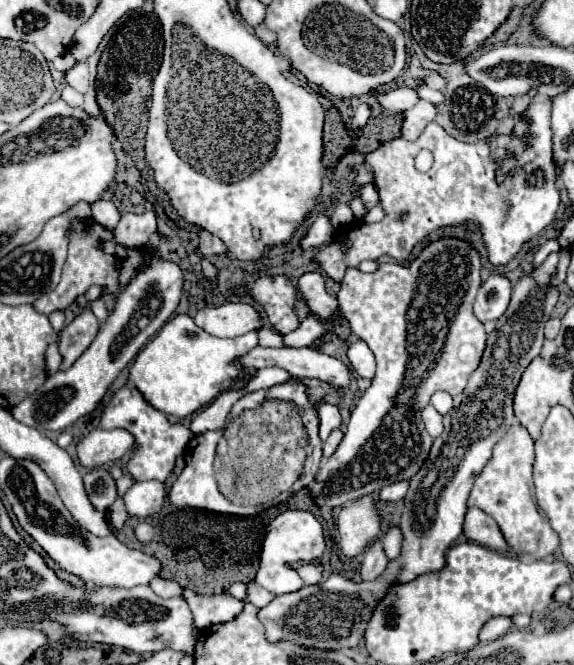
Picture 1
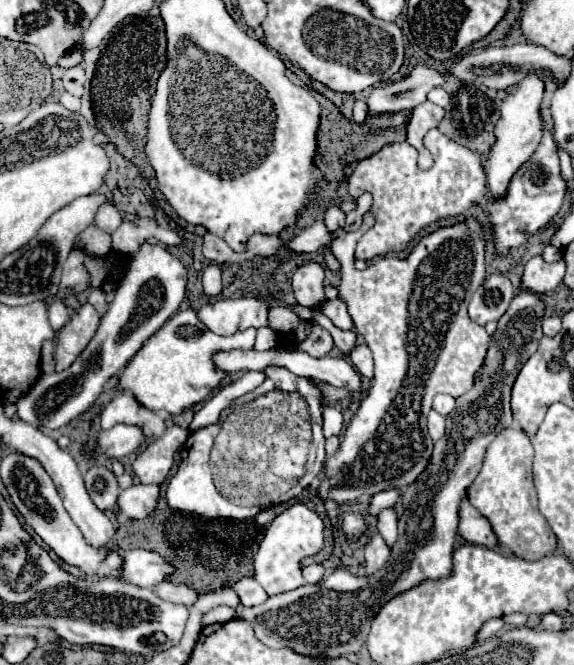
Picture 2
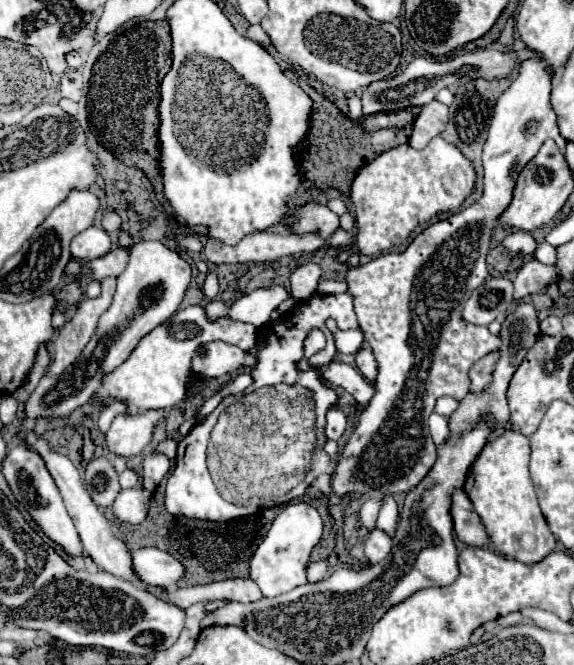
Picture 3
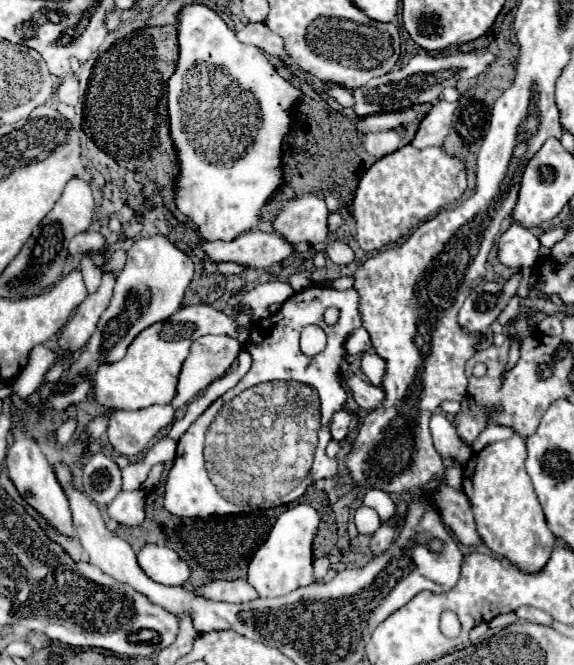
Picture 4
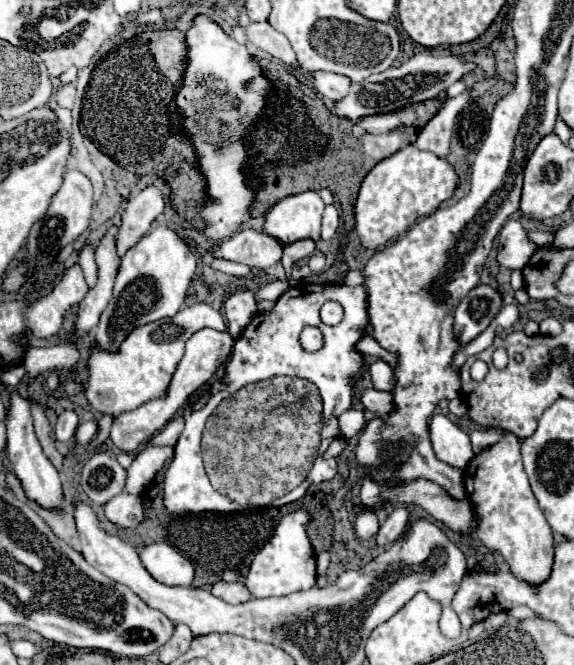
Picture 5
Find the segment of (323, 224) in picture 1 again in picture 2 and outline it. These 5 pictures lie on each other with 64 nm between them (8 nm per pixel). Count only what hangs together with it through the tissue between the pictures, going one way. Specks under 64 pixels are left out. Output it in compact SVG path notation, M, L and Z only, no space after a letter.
M316 220L312 226L308 226L306 230L302 230L288 244L288 248L294 250L294 252L318 252L320 248L330 246L330 242L332 242L330 230L324 226L322 220Z

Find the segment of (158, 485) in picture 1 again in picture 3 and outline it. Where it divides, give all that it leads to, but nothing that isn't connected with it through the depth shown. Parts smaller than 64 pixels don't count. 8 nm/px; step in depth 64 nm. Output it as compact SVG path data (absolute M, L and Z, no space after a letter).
M130 488L122 490L114 502L114 514L120 522L128 524L140 524L150 508L152 492L146 488Z

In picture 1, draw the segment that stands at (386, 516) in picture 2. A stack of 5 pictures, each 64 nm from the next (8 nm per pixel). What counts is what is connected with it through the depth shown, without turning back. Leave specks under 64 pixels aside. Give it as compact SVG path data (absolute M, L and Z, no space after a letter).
M390 528L382 536L382 544L384 544L384 552L386 552L388 560L400 558L400 554L402 554L402 532L398 528Z

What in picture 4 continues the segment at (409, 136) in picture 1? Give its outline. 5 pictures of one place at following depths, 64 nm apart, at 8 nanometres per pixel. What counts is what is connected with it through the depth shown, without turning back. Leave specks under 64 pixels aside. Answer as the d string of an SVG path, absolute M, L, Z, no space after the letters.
M438 100L432 104L428 114L418 126L418 132L412 140L414 148L426 148L426 146L442 146L444 136L450 132L452 124L452 114L454 114L456 104Z

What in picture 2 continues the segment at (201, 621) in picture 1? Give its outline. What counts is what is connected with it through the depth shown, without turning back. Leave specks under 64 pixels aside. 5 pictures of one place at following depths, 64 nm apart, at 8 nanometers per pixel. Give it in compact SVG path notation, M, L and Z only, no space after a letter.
M216 606L212 608L210 612L206 612L202 616L202 626L208 626L208 624L214 624L214 622L228 622L236 616L236 610L230 608L230 606Z

